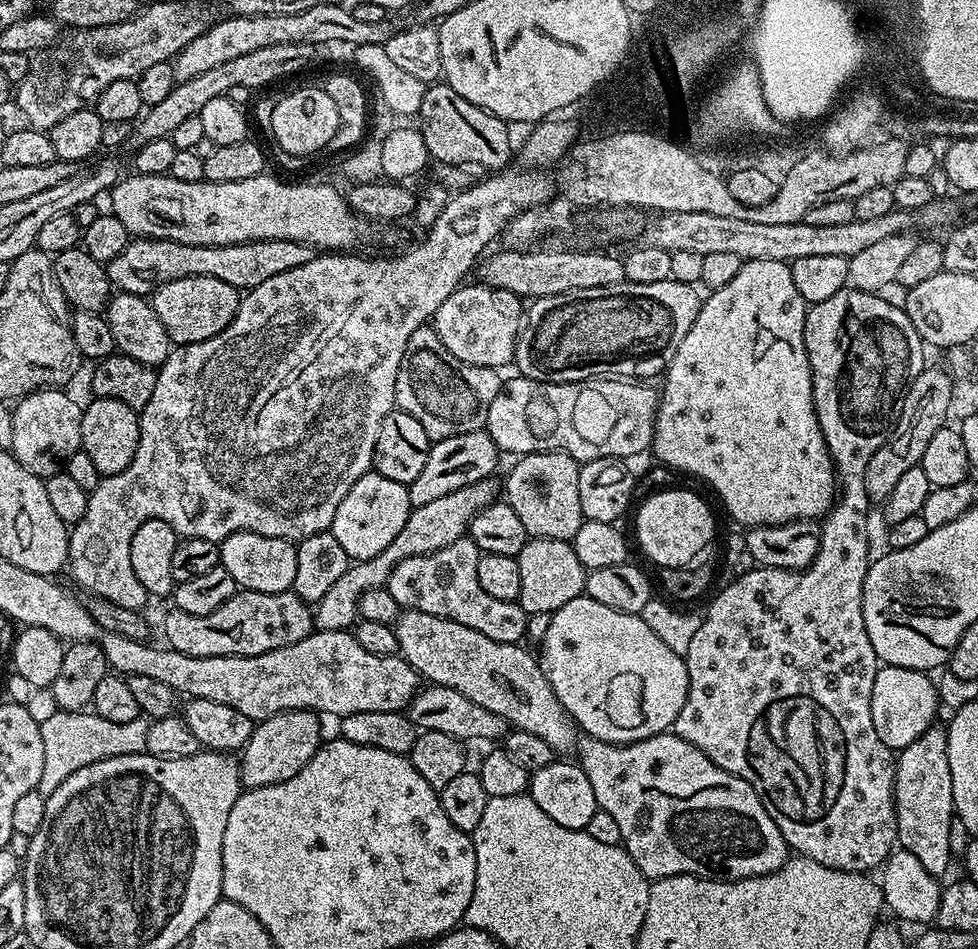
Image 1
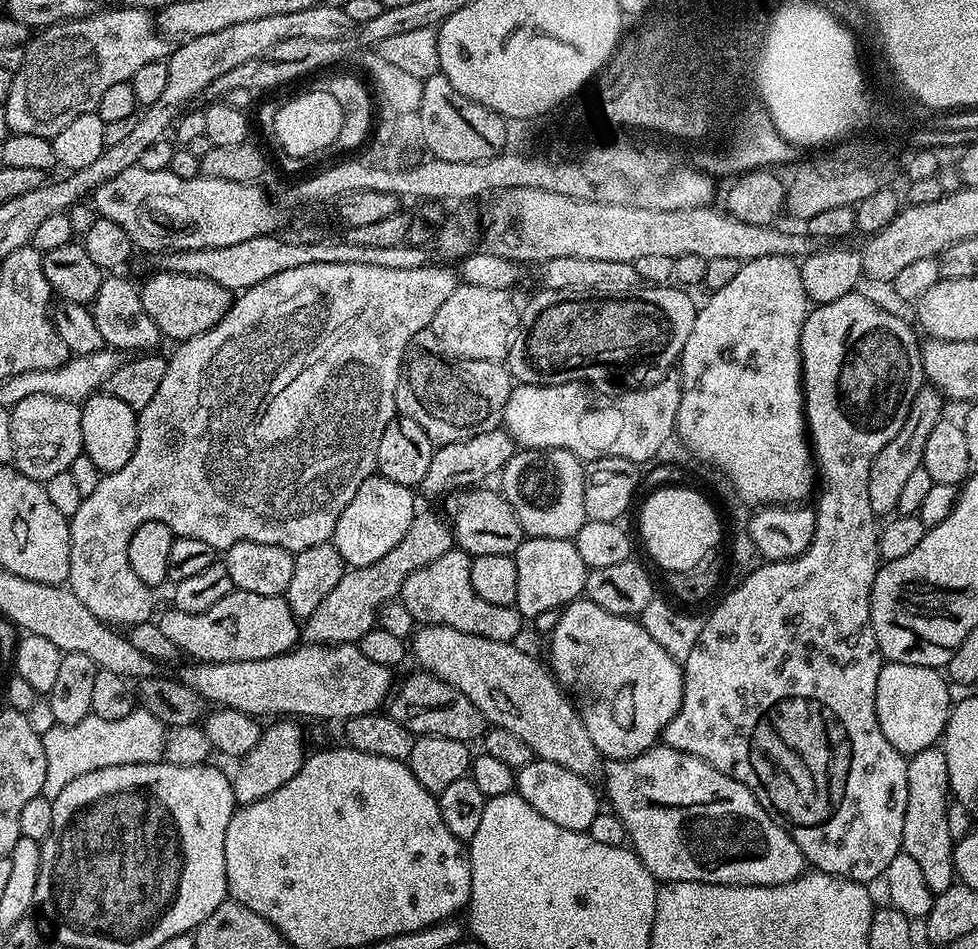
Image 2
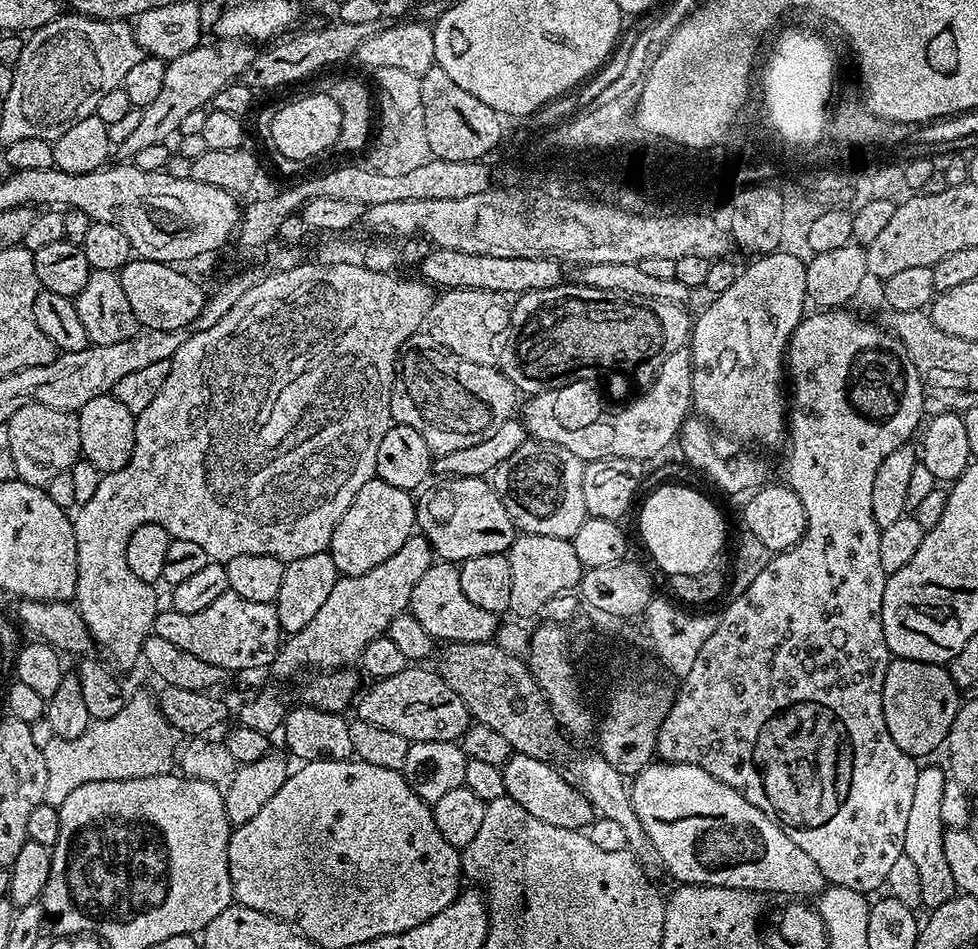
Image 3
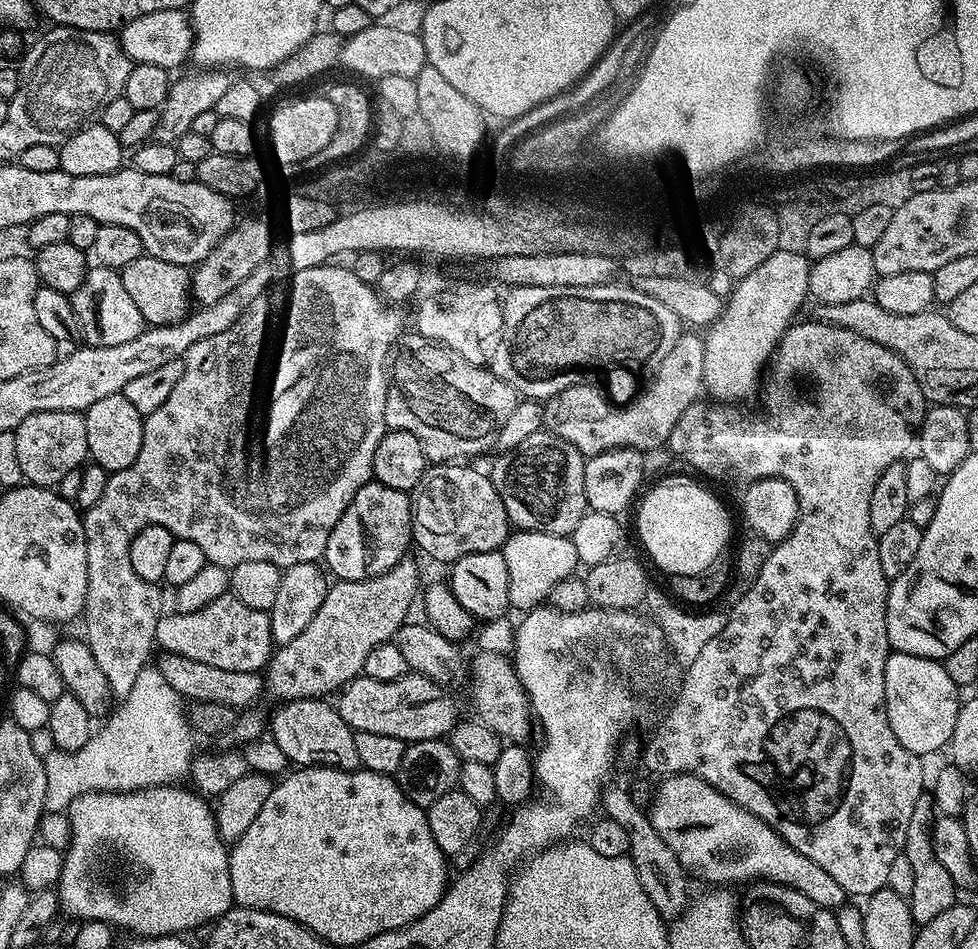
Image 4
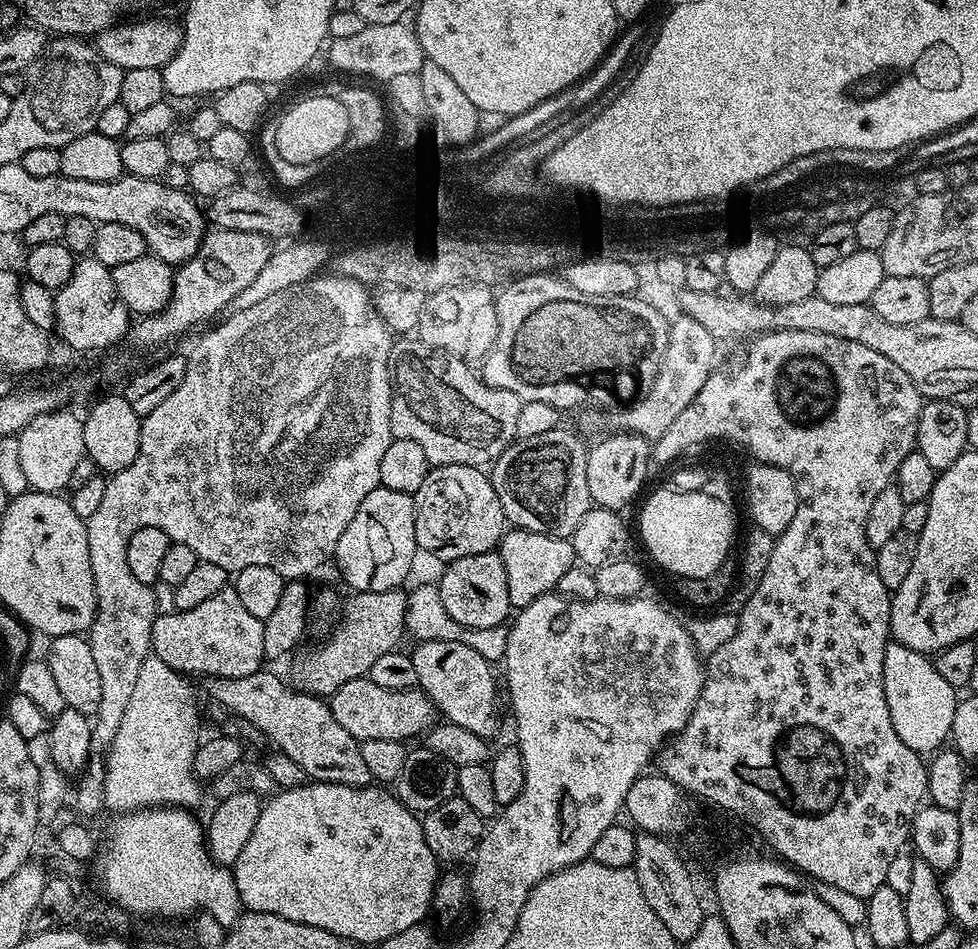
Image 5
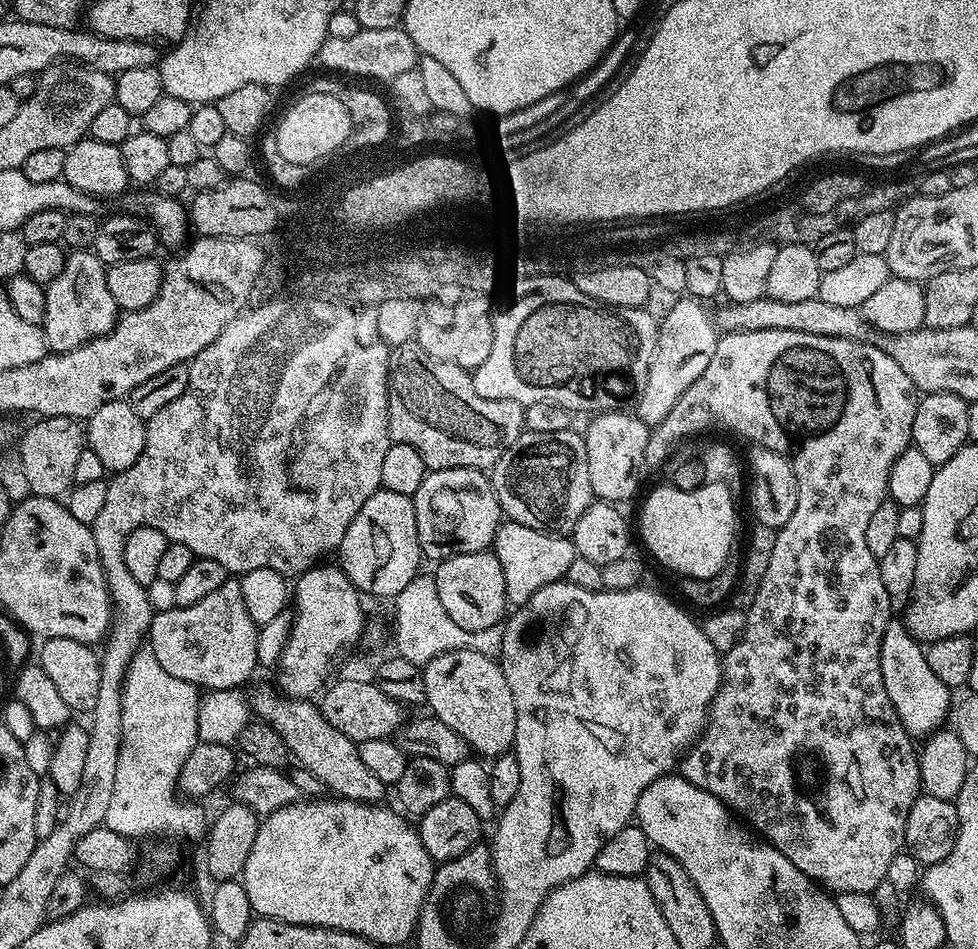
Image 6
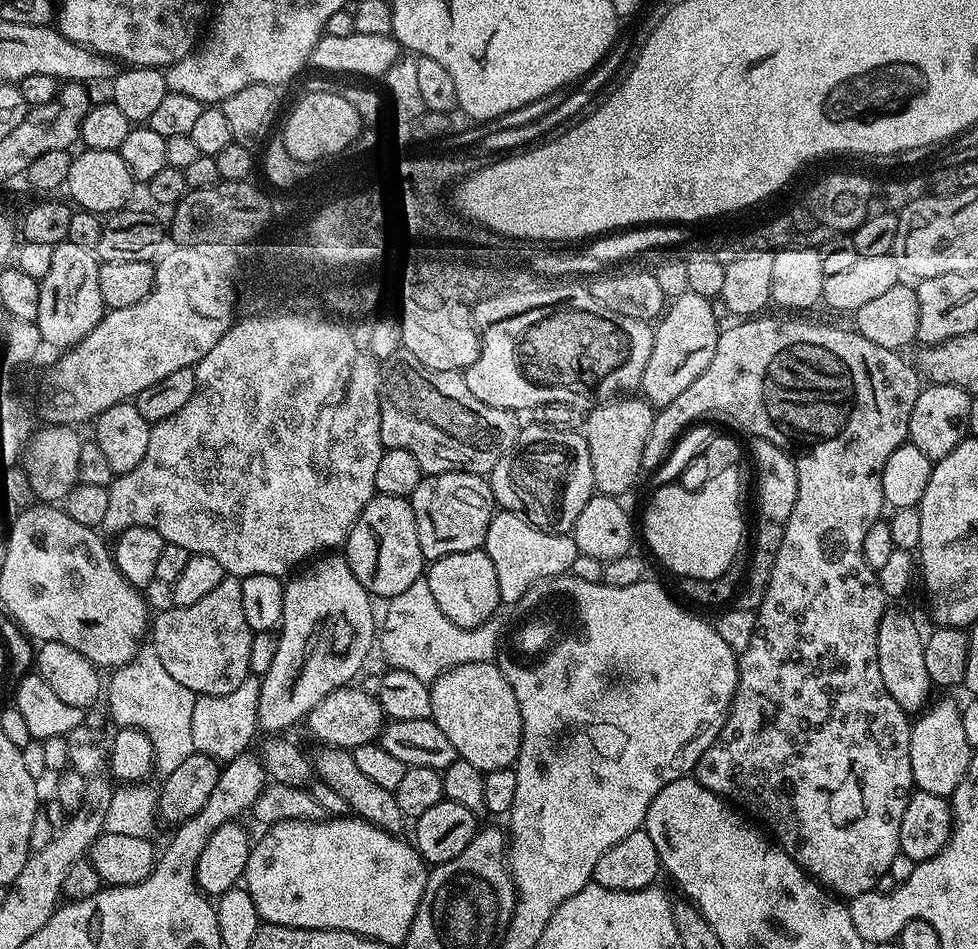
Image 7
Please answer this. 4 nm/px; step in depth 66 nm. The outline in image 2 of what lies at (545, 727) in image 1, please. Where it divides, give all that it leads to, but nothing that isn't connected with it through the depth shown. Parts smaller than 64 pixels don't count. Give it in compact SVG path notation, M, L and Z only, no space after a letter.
M425 624L413 631L410 637L410 652L411 655L412 652L416 655L416 660L420 663L417 665L423 671L437 676L442 682L466 694L466 698L470 698L470 702L474 702L474 706L478 706L480 713L488 719L489 725L510 730L510 734L522 738L522 742L526 742L526 746L530 746L539 759L558 762L558 766L566 766L566 770L574 770L574 774L589 778L595 777L596 771L601 771L600 751L596 749L594 742L590 742L590 734L586 734L586 726L573 701L562 691L551 671L545 665L543 668L537 657L522 654L522 650L518 650L515 643L498 642L482 638L478 634L466 634L462 630L454 630L452 626Z

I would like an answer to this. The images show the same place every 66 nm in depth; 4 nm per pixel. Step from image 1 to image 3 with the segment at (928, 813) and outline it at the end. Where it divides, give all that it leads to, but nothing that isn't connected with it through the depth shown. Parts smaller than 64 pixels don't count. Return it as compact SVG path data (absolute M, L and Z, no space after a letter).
M921 767L917 771L914 782L914 799L906 821L906 838L904 839L904 854L914 862L919 873L920 904L923 907L926 906L925 909L928 910L942 906L942 902L950 902L950 898L957 895L958 892L954 874L946 862L944 853L946 829L942 822L942 794L944 793L946 772L943 767L941 768Z

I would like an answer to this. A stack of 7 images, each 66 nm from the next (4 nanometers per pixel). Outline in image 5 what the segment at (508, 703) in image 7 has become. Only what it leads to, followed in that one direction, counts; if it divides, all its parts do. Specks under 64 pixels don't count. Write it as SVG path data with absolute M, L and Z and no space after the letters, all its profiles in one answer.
M429 638L421 640L415 645L416 649L411 649L410 655L414 662L414 674L420 691L427 694L432 699L437 713L447 723L463 726L465 730L470 730L470 734L478 734L485 738L492 738L496 732L496 680L492 677L493 665L478 650L466 646L457 640L437 640Z

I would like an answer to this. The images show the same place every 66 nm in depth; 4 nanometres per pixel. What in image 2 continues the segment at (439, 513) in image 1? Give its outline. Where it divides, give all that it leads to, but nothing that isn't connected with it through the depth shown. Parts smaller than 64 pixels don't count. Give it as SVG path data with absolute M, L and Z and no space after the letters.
M417 511L410 522L410 530L402 537L402 542L365 568L348 568L338 586L322 598L318 610L303 621L302 636L310 644L356 644L370 629L377 627L380 608L397 599L404 585L404 579L422 566L430 566L434 558L453 551L454 537L449 521L443 515L435 516L432 512Z

